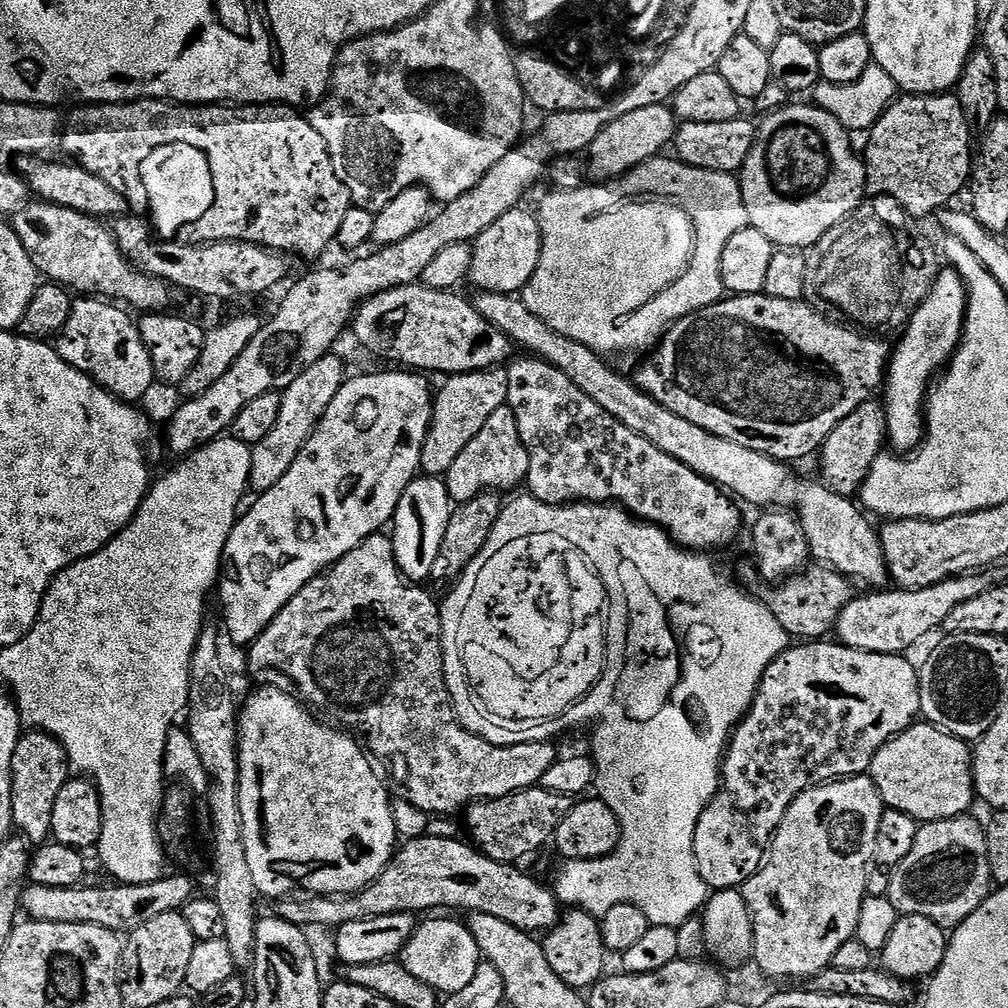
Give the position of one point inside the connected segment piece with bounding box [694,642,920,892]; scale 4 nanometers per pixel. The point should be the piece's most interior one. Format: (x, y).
(822, 711)

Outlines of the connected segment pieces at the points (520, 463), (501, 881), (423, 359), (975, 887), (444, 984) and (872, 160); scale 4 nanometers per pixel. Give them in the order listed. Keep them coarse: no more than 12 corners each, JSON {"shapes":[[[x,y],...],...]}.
{"shapes":[[[507,406],[443,477],[453,505],[525,483],[530,454]],[[463,839],[401,843],[350,896],[284,898],[275,915],[329,930],[431,908],[533,934],[555,891]],[[423,283],[372,296],[376,356],[457,376],[507,365],[512,339],[471,299]],[[930,820],[891,869],[901,916],[957,928],[994,891],[985,825]],[[428,920],[402,953],[438,994],[463,990],[482,962],[467,923]],[[904,94],[863,149],[867,191],[909,217],[970,184],[954,94]]]}

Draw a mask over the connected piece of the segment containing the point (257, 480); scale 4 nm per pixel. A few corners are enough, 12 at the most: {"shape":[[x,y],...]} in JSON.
{"shape":[[336,354],[280,397],[274,430],[251,445],[250,488],[278,486],[345,379]]}

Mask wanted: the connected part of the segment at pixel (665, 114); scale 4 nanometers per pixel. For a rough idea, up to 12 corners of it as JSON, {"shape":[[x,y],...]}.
{"shape":[[668,104],[610,122],[590,149],[590,172],[623,178],[673,143]]}

